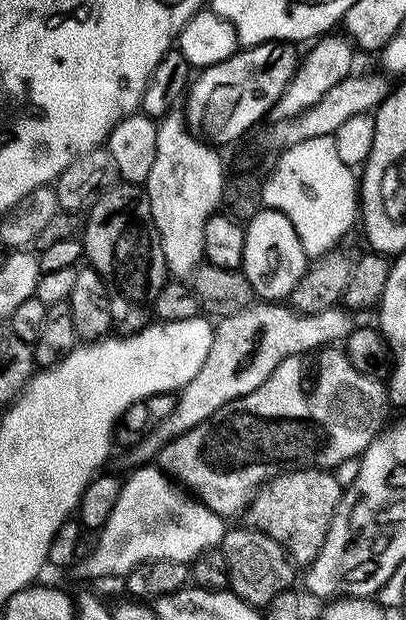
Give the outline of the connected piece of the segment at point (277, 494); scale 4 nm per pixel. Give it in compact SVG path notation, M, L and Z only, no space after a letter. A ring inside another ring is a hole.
M330 470L287 471L264 483L255 492L255 497L245 512L245 519L252 528L279 542L296 564L310 565L325 545L329 525L339 508L343 492L344 488L339 487Z

